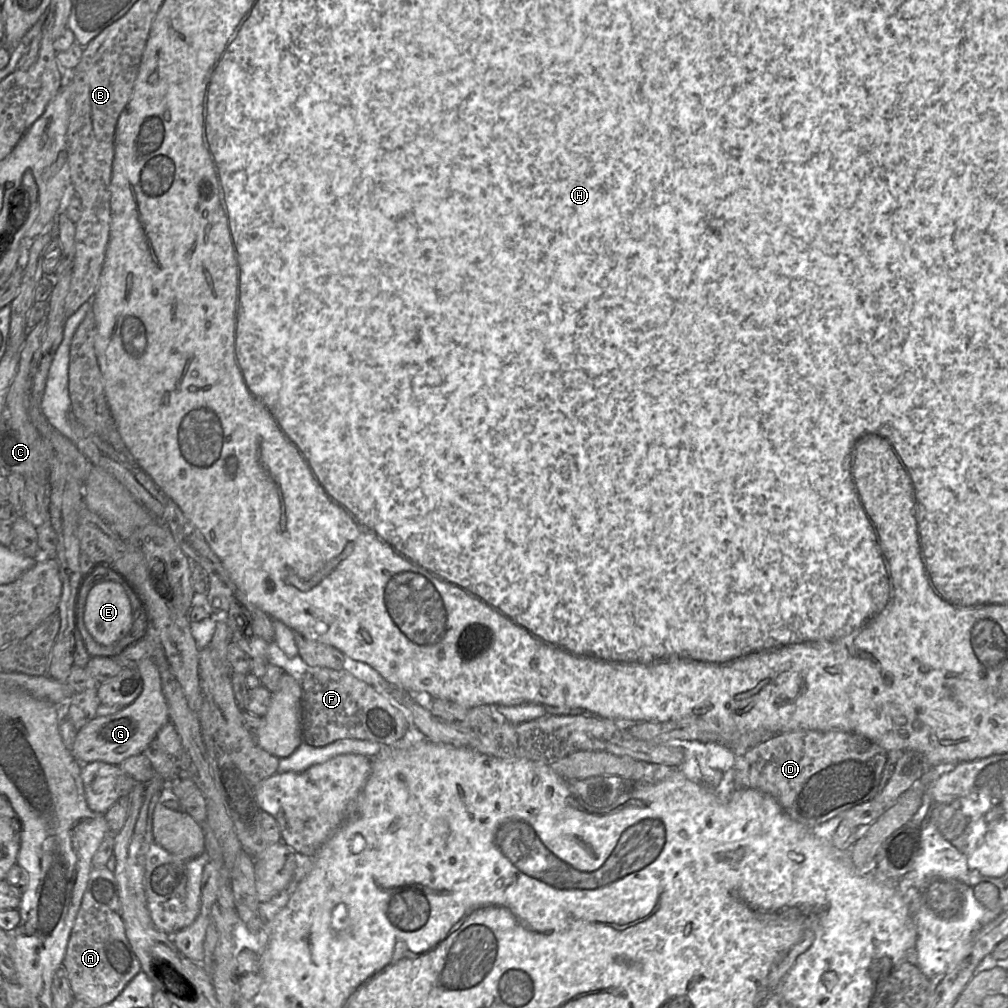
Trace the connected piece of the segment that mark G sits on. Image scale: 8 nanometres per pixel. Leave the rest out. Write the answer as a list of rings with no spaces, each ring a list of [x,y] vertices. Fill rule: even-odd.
[[[144,658],[139,661],[137,670],[143,680],[143,689],[137,699],[116,713],[96,716],[78,731],[72,753],[80,764],[103,761],[120,765],[126,758],[143,753],[159,729],[170,721],[157,665],[151,658]]]

